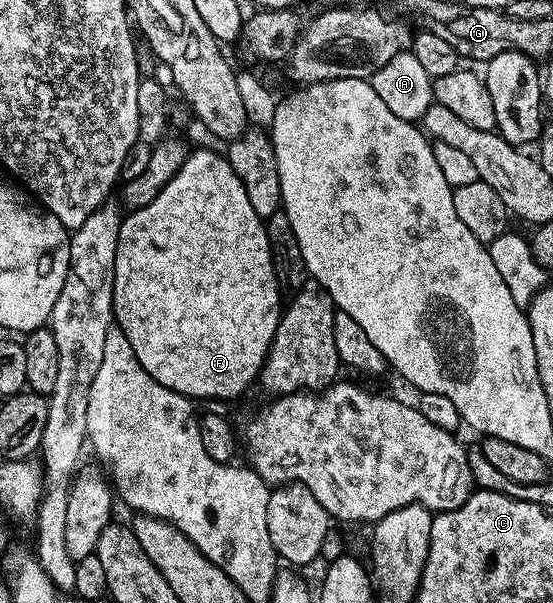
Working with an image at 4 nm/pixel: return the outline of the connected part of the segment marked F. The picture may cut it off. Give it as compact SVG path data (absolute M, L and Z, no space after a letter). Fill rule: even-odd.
M191 150L182 168L163 185L160 193L156 193L156 197L148 201L144 209L129 212L122 220L114 266L114 323L127 337L128 345L132 345L140 365L144 365L144 369L152 378L160 381L160 385L186 396L191 401L208 399L234 401L237 395L242 395L249 389L253 379L255 382L261 376L262 366L272 337L278 328L278 322L282 319L283 310L284 296L278 288L278 274L274 268L274 254L268 241L266 225L256 213L256 209L252 209L252 204L248 201L248 192L244 190L240 177L236 177L225 154Z

